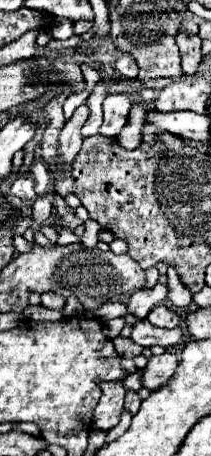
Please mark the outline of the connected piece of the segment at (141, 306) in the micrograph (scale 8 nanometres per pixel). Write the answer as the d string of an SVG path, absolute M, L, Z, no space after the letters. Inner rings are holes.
M165 285L141 289L137 293L131 293L131 297L127 301L127 313L137 317L137 319L145 319L149 315L149 311L153 307L165 303L165 299L167 299L167 287Z

